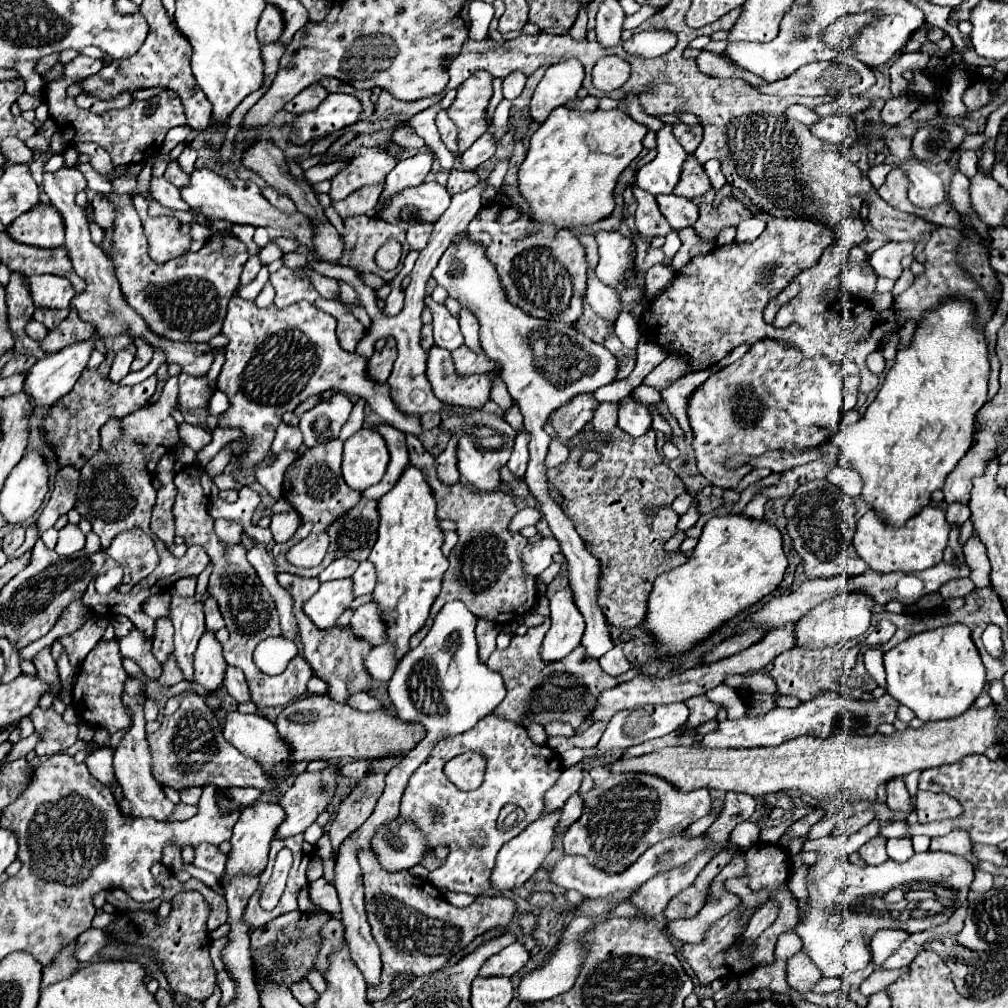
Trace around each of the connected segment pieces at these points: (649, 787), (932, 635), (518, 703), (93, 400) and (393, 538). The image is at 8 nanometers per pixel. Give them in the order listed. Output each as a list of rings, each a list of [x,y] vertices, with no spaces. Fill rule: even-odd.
[[[594,766],[590,770],[590,776],[594,780],[594,788],[582,796],[584,810],[570,832],[564,836],[564,852],[584,856],[592,866],[608,874],[622,872],[624,868],[634,864],[636,858],[640,858],[652,844],[658,844],[660,840],[664,840],[664,836],[686,830],[692,822],[710,812],[710,792],[706,788],[700,788],[696,792],[678,792],[662,778],[648,774],[612,774],[604,766]]]
[[[950,624],[910,636],[884,654],[884,668],[888,680],[886,692],[908,706],[922,722],[960,716],[986,686],[984,664],[964,624]]]
[[[546,618],[540,626],[530,628],[524,636],[514,636],[506,650],[494,650],[492,656],[486,660],[486,666],[498,672],[506,684],[506,698],[494,710],[496,716],[504,716],[516,724],[550,724],[556,720],[572,724],[578,728],[584,720],[588,720],[592,708],[596,706],[596,696],[616,686],[616,678],[602,672],[598,660],[592,660],[584,654],[584,646],[578,646],[570,656],[560,662],[546,664],[540,660],[540,648],[546,630],[550,628],[550,620]]]
[[[107,352],[104,362],[98,368],[94,370],[86,368],[80,374],[74,390],[68,392],[64,398],[60,398],[40,422],[40,430],[44,432],[42,436],[46,444],[54,450],[60,468],[74,466],[80,470],[90,460],[90,456],[96,454],[100,448],[100,428],[112,418],[124,418],[148,406],[152,394],[156,392],[156,384],[158,384],[156,376],[150,376],[148,380],[136,386],[120,386],[110,382],[108,374],[114,357],[113,352]]]
[[[408,466],[400,476],[396,488],[378,500],[380,528],[378,542],[374,544],[368,560],[376,570],[376,586],[372,602],[378,604],[382,618],[386,620],[388,642],[394,644],[396,660],[408,652],[408,640],[418,632],[430,614],[430,606],[440,594],[442,574],[448,568],[448,560],[442,554],[442,530],[436,518],[436,500],[420,470]]]

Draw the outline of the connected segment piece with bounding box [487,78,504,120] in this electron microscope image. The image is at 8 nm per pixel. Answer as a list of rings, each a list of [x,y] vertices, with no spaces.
[[[493,78],[493,81],[492,81],[493,96],[487,107],[488,116],[490,120],[492,120],[493,118],[493,114],[494,114],[496,107],[504,98],[503,93],[502,93],[502,82],[503,82],[503,79]]]

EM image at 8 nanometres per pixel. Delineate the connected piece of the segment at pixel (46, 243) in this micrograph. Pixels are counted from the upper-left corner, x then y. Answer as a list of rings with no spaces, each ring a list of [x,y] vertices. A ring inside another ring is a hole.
[[[40,204],[32,212],[16,218],[8,226],[8,236],[20,244],[36,248],[60,248],[64,246],[64,222],[54,206]]]

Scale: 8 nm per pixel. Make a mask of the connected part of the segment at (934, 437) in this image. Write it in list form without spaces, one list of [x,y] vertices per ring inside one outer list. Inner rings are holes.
[[[948,300],[928,312],[916,328],[912,346],[898,352],[894,366],[886,374],[884,386],[876,400],[866,408],[864,416],[856,424],[842,424],[840,432],[832,438],[840,446],[838,464],[856,470],[862,476],[864,488],[860,496],[884,524],[900,528],[906,520],[926,508],[932,492],[944,486],[946,476],[956,468],[958,460],[972,444],[972,422],[986,402],[990,376],[984,332],[972,328],[974,318],[974,306],[958,300]]]

